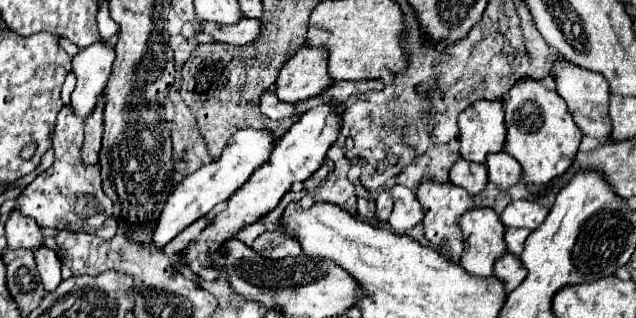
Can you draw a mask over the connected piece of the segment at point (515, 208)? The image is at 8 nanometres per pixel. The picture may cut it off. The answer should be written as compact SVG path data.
M520 199L520 201L510 201L506 209L500 213L500 221L506 227L526 227L534 231L546 217L548 209L532 199Z

